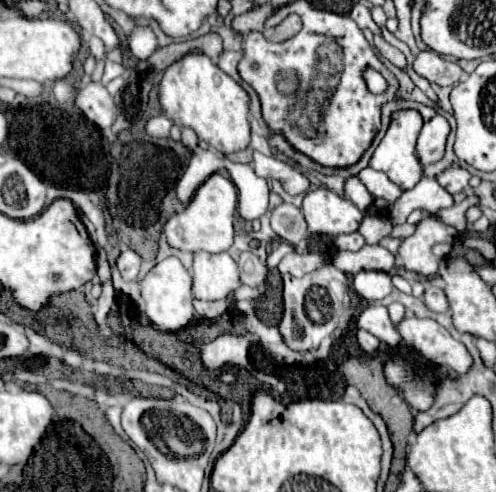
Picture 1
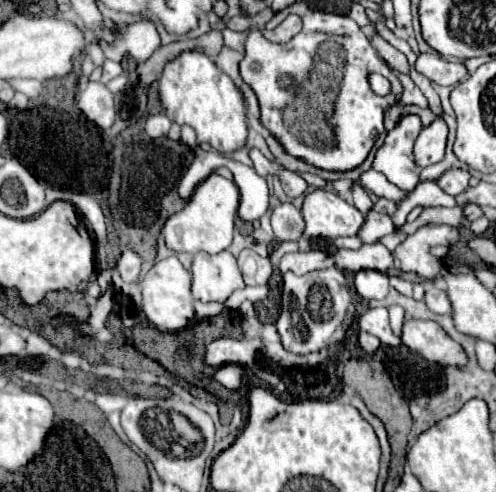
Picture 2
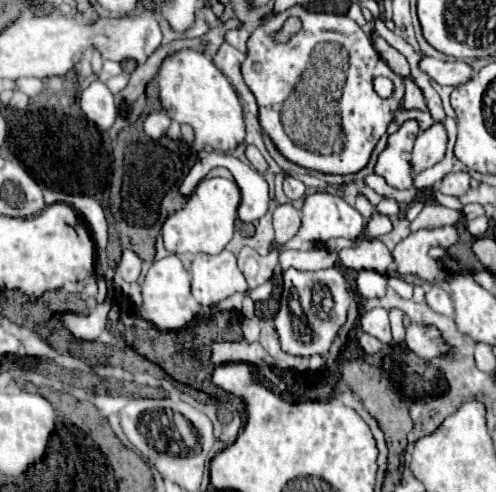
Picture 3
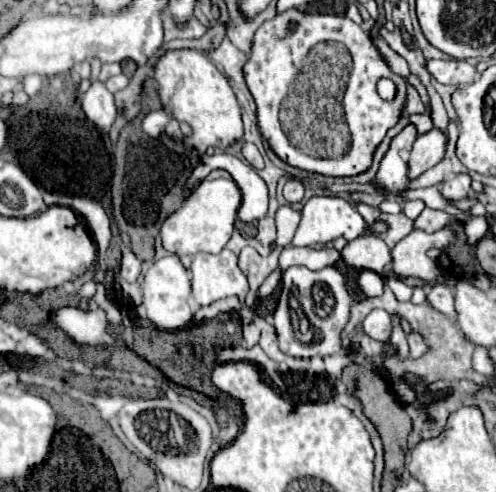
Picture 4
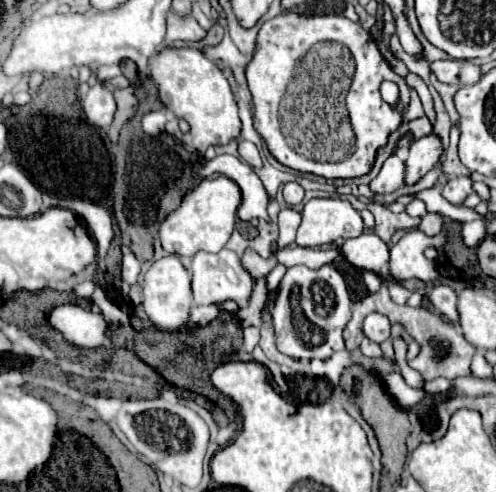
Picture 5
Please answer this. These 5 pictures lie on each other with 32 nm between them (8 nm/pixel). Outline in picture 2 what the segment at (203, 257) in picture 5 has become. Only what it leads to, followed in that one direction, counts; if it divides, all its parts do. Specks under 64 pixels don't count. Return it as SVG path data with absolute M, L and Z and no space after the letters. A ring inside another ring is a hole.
M224 250L220 254L200 252L192 262L192 294L200 302L224 302L234 290L244 288L236 258Z

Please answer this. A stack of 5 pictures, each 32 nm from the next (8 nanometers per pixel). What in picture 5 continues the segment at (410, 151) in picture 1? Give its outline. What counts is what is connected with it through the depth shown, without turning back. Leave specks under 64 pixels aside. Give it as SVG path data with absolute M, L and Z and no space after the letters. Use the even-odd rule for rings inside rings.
M402 138L402 142L398 144L398 150L394 156L390 156L380 174L370 182L370 190L376 194L376 196L382 196L382 194L392 194L396 192L398 188L404 186L404 160L408 156L408 148L410 148L410 138Z

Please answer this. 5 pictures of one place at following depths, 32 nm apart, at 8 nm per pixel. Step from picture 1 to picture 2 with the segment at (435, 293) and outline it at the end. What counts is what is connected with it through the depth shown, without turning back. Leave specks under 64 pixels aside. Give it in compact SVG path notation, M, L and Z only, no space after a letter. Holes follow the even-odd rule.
M430 286L430 288L426 290L424 300L426 300L426 306L428 306L432 312L436 312L436 314L448 314L448 316L452 314L452 306L450 306L448 294L446 294L442 288Z

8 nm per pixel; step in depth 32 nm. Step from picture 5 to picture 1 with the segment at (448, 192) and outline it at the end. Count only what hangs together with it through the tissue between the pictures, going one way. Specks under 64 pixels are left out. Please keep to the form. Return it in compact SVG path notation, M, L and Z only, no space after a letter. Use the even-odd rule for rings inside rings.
M454 166L454 168L444 170L436 180L438 180L438 184L440 184L446 192L450 192L450 194L458 194L458 192L462 192L462 190L468 188L470 172L464 170L464 168Z

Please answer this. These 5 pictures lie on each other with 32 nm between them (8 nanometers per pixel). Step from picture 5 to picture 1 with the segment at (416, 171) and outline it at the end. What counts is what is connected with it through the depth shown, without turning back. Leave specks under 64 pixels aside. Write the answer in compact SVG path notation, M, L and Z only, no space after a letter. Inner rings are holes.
M436 114L428 124L424 124L418 136L418 144L416 144L416 156L422 166L442 160L448 132L450 132L450 126L446 118L440 114Z

